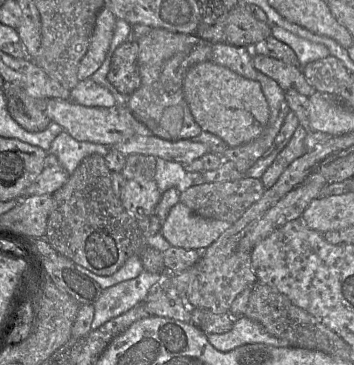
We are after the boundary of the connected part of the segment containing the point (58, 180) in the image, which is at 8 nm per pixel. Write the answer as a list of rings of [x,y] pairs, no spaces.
[[[48,153],[41,173],[35,181],[23,191],[23,197],[43,194],[52,195],[66,183],[68,177],[69,175],[60,165],[57,157]]]

